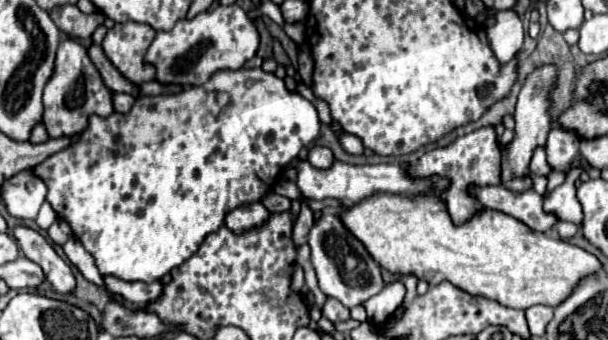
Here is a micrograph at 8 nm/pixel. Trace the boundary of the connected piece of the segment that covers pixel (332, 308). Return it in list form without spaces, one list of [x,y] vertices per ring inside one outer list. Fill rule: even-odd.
[[[326,298],[324,306],[322,306],[322,316],[328,318],[330,322],[342,322],[350,318],[350,310],[342,304],[338,304],[338,300],[334,298]]]

